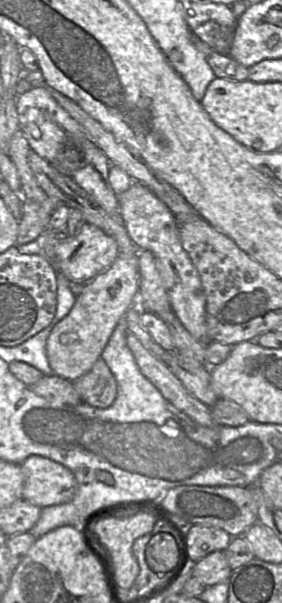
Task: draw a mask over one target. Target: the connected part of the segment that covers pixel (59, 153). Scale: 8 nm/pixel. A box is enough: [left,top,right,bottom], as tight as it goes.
[17,84,119,218]

